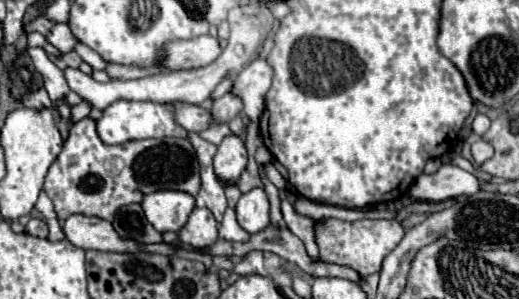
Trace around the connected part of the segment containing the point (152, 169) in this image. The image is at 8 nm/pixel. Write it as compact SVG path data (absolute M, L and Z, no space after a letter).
M86 117L72 125L70 137L66 139L62 153L56 157L56 161L52 163L52 167L44 179L44 191L50 197L50 201L54 203L56 215L62 221L74 213L112 221L112 215L120 207L130 205L130 203L142 203L142 199L152 191L176 189L176 191L196 195L200 189L198 171L200 171L198 159L196 159L192 143L188 139L178 139L178 143L176 143L176 139L142 139L142 141L128 141L124 145L108 147L96 135L96 121Z

